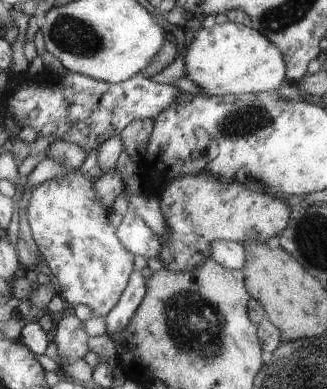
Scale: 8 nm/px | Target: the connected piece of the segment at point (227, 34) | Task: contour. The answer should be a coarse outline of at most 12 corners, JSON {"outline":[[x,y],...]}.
{"outline":[[201,26],[185,76],[216,97],[287,82],[281,49],[252,26]]}

